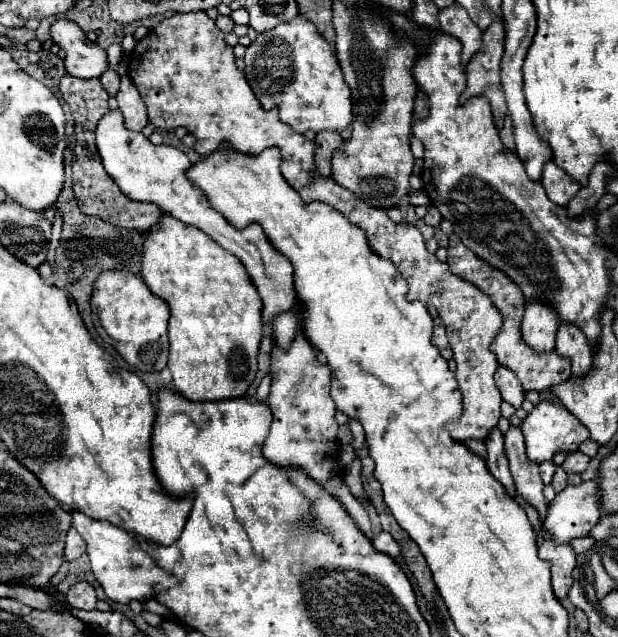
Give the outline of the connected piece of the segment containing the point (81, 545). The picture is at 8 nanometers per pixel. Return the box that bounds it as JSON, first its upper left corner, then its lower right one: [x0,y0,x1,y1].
[65,527,85,561]

